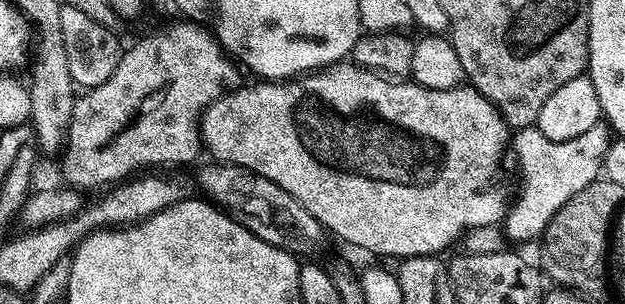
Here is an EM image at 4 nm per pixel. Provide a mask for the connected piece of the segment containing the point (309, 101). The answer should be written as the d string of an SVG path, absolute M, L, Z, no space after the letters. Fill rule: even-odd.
M339 62L331 64L328 68L320 68L317 72L303 74L292 80L283 80L281 82L254 82L258 84L250 84L239 86L221 96L219 100L211 102L200 117L200 144L203 149L206 148L211 152L213 159L220 164L235 164L241 168L247 168L249 172L260 174L264 178L268 178L272 182L276 182L276 186L280 186L284 190L288 190L288 194L292 194L292 198L296 198L296 202L300 202L300 206L304 206L304 210L308 210L308 214L312 214L312 218L316 218L322 223L323 229L327 233L330 232L334 236L339 236L342 240L347 240L350 244L355 244L358 248L363 248L366 252L375 252L378 256L398 256L397 258L405 258L408 256L432 256L442 254L442 251L453 242L456 241L466 232L467 229L476 226L484 226L485 224L497 225L503 219L508 207L508 200L502 197L502 188L498 184L494 184L494 175L498 172L498 167L502 164L502 151L508 148L508 125L506 119L492 106L492 102L488 102L488 98L484 98L474 88L469 86L459 86L457 88L449 88L448 90L428 90L424 86L413 82L399 82L394 78L387 78L376 72L369 72L366 68L360 68L353 62Z

